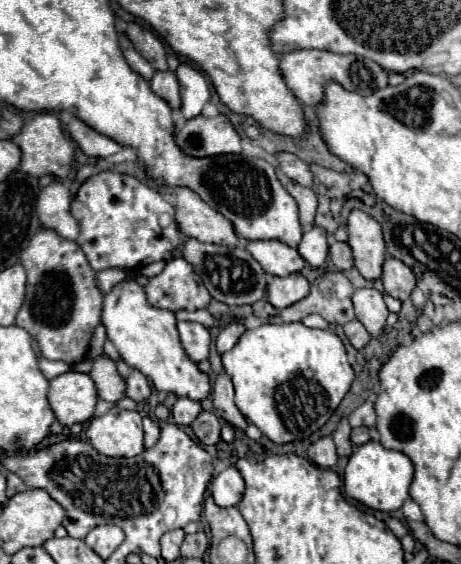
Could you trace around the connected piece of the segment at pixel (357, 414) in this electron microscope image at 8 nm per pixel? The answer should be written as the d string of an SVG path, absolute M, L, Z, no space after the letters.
M363 402L357 410L351 412L349 416L349 424L355 428L355 426L367 426L367 428L373 428L375 426L375 408L373 408L373 402Z

